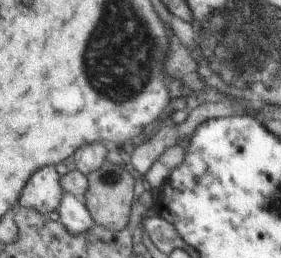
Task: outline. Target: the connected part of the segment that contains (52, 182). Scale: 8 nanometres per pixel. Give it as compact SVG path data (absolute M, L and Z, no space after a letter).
M54 165L43 166L31 173L18 196L17 204L39 214L50 213L59 206L61 187Z

